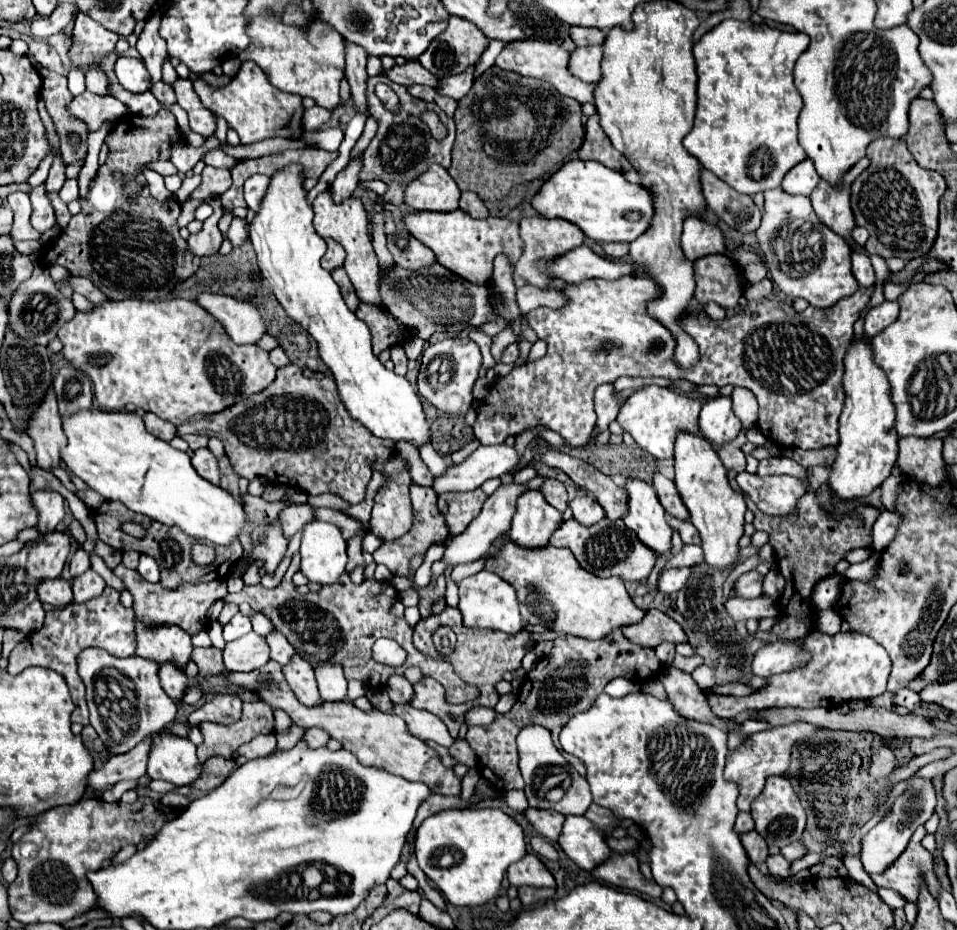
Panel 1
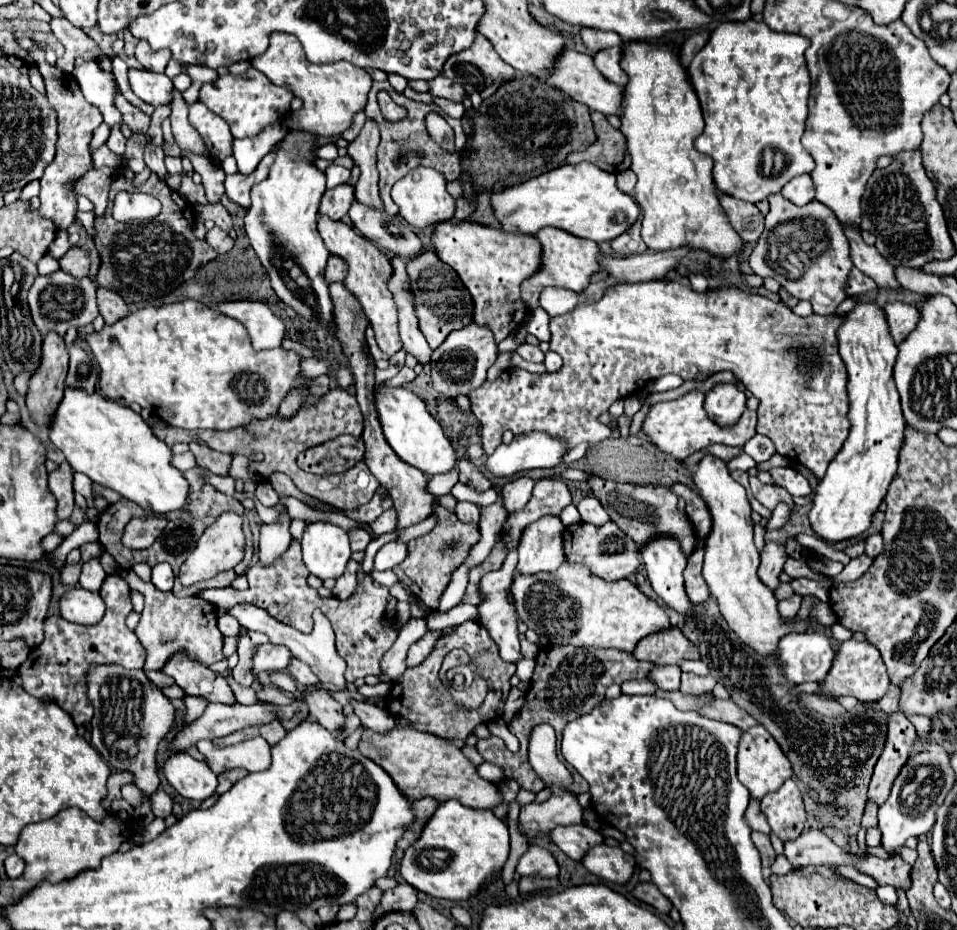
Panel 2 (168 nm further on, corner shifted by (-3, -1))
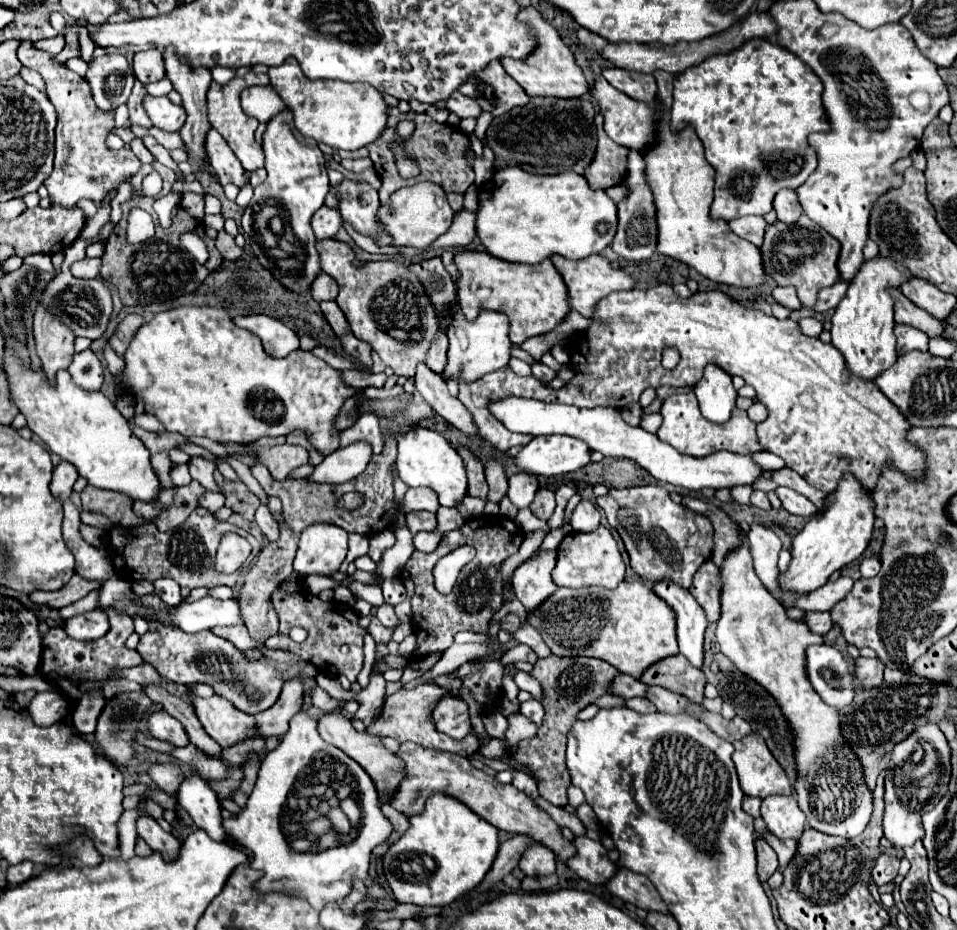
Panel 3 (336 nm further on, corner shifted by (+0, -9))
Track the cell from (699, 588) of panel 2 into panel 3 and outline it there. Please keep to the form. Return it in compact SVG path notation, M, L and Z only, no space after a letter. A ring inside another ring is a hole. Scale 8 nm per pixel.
M712 560L704 562L698 568L690 586L690 594L706 610L706 616L712 624L720 620L720 586L720 568Z

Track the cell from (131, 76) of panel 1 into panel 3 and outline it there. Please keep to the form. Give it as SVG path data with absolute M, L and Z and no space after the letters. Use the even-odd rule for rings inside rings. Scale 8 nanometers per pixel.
M146 96L144 106L146 106L146 112L152 118L154 126L164 132L178 132L186 122L184 108L172 104L166 96L162 96L162 98Z

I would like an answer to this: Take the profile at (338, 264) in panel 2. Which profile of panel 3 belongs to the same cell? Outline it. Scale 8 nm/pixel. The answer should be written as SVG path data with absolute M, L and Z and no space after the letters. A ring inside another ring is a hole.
M320 272L310 286L310 292L312 292L312 298L318 302L334 300L338 296L338 284L332 278L328 278L328 274Z

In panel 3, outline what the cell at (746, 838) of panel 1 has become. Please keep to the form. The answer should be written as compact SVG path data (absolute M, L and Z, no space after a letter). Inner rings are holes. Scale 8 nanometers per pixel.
M758 838L756 840L756 854L758 854L758 878L760 878L760 882L766 882L778 870L776 852L762 838Z

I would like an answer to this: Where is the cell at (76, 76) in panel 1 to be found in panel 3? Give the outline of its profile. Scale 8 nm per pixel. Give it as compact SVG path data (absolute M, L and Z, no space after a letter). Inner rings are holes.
M108 52L88 64L86 80L92 86L100 110L116 110L124 104L134 86L134 74L124 54Z

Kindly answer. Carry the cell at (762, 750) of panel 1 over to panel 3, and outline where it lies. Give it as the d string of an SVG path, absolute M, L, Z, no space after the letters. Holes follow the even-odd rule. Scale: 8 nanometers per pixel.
M748 734L740 742L734 742L732 760L738 770L740 788L746 796L766 798L772 794L792 794L788 776L784 774L776 758L772 758L760 734Z

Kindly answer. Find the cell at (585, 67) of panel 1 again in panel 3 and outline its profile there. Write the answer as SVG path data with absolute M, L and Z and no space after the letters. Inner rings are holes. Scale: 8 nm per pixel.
M606 68L602 76L620 92L626 96L652 104L656 96L656 80L652 74L636 74L628 70L618 70L618 68Z

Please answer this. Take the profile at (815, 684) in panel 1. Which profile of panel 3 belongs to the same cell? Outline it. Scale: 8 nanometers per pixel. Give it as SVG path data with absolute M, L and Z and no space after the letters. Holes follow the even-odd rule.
M858 658L858 660L856 660L854 674L856 674L858 680L864 682L866 688L880 686L880 682L882 682L882 672L884 672L884 664L882 664L878 658Z

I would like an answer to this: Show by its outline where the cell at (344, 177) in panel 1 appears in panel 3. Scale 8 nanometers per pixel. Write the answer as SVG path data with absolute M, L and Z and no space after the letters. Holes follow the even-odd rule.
M322 206L312 216L312 230L316 234L316 240L332 238L338 232L340 226L342 226L342 216L340 216L340 212L336 208Z

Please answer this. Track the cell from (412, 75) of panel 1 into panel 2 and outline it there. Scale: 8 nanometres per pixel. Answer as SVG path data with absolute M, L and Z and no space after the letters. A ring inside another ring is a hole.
M443 76L433 78L427 84L429 84L429 94L433 94L433 96L441 96L441 98L455 100L455 102L461 102L461 98L465 96L463 86L459 86L457 82L451 82L451 80L443 78Z

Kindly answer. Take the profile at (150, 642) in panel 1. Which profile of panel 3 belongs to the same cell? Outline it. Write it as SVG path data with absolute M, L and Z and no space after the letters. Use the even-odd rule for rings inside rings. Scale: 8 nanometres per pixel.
M220 696L214 698L194 698L196 716L204 730L222 746L234 746L250 738L258 738L256 720L250 714L236 710L230 702Z

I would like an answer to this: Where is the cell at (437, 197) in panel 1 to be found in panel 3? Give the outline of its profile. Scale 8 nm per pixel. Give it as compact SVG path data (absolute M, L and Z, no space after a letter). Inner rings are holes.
M418 182L412 186L404 186L390 194L386 204L380 204L376 220L380 228L390 236L390 246L414 246L426 248L438 236L446 234L452 224L452 208L446 200L446 192L432 182Z

